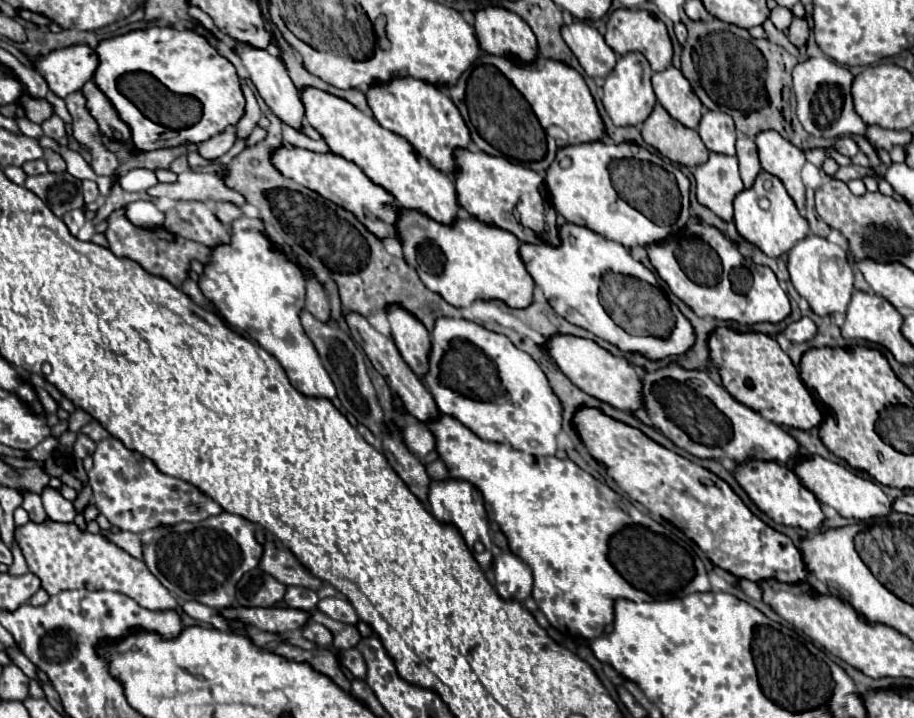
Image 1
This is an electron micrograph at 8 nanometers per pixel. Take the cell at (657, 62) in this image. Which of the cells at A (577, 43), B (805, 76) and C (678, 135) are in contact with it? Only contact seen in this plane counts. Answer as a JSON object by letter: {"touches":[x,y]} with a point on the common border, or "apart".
{"A":{"touches":[609,45]},"B":"apart","C":"apart"}

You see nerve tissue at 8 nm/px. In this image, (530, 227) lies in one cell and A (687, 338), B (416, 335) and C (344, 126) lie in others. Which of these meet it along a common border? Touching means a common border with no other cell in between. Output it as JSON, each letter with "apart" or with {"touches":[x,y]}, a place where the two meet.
{"A":{"touches":[545,241]},"B":"apart","C":{"touches":[455,191]}}

